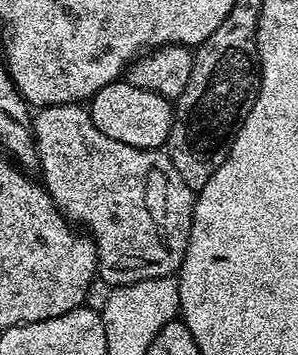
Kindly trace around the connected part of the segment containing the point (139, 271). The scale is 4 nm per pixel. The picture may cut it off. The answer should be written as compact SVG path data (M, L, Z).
M56 104L36 109L31 123L33 141L37 143L39 172L46 180L43 186L66 220L84 229L97 248L100 283L116 286L173 276L180 269L191 238L195 192L183 182L179 170L175 170L168 151L136 148L127 146L127 142L107 138L89 117L88 107L81 104Z

